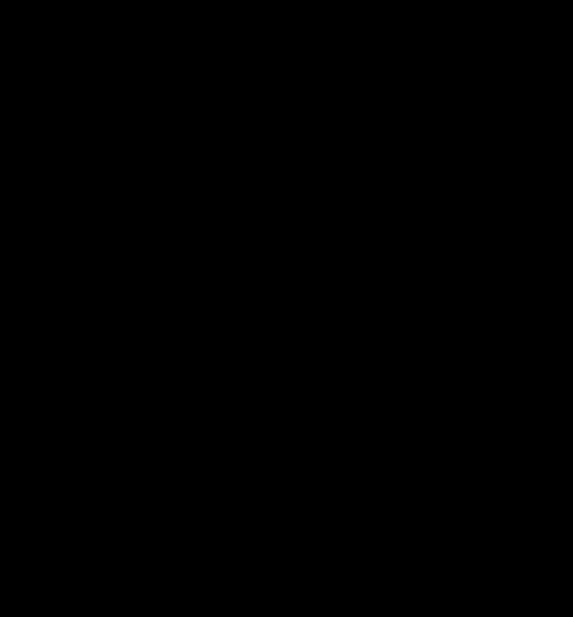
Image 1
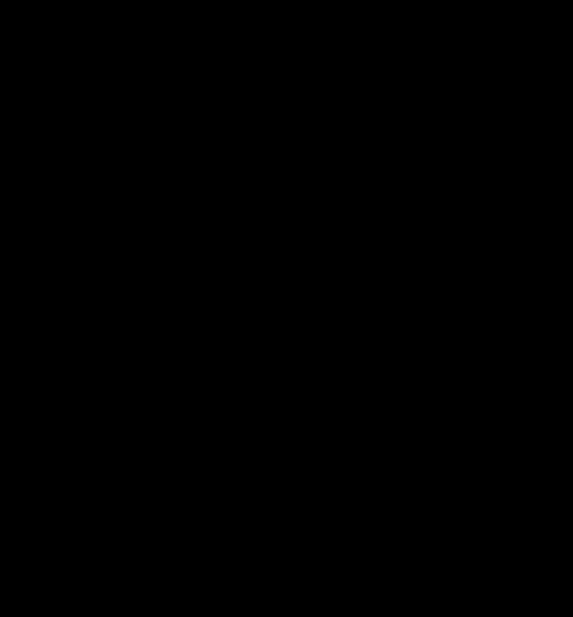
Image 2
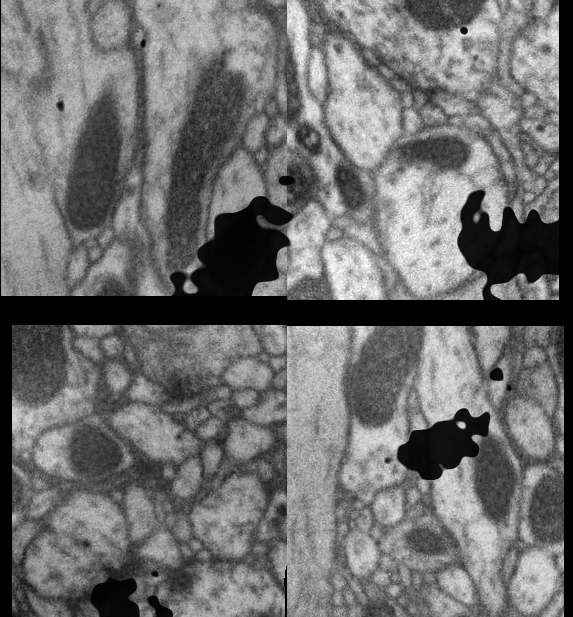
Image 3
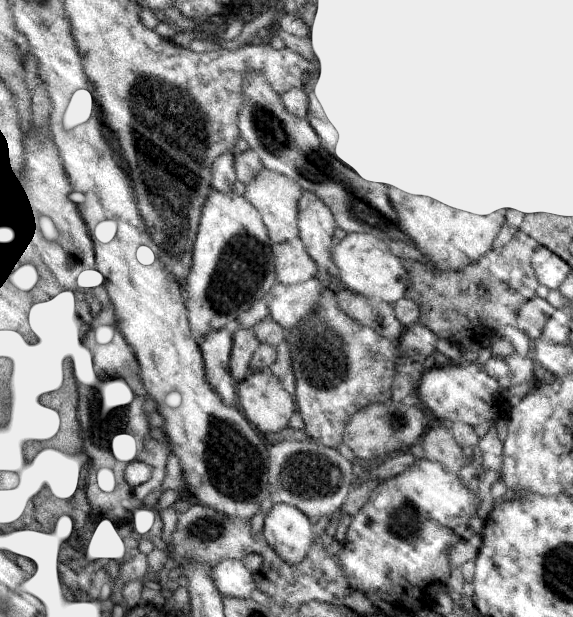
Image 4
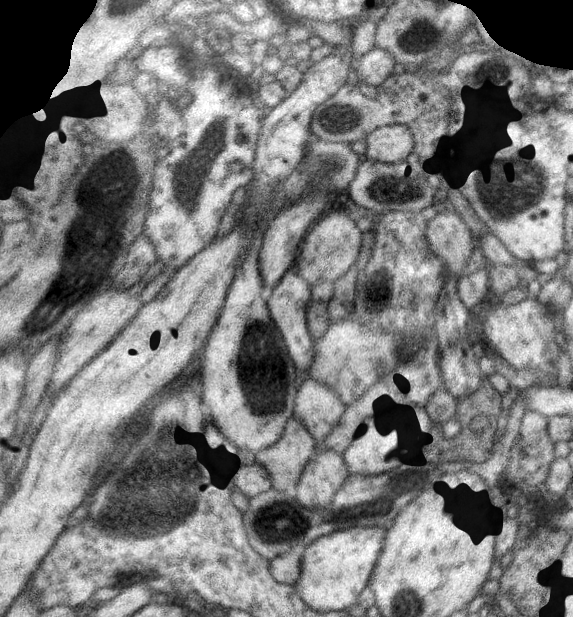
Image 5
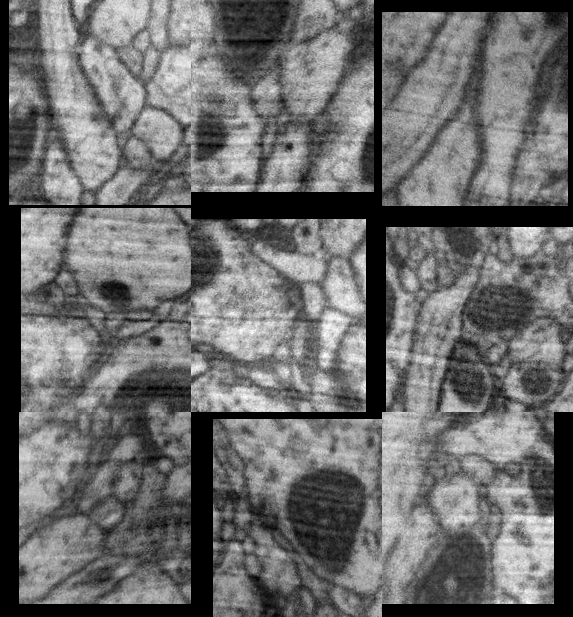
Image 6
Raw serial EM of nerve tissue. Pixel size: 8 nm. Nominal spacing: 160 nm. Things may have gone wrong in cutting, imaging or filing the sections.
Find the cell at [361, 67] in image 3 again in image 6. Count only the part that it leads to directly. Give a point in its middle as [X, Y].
[29, 251]

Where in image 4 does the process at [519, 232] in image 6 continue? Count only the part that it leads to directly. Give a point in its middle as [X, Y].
[234, 579]

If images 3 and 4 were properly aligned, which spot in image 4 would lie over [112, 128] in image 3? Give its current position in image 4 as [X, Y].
[76, 168]

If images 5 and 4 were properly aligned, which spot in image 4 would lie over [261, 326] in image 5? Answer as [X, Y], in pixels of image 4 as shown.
[222, 314]

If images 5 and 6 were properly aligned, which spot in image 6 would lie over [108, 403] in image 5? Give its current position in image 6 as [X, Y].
[336, 153]

